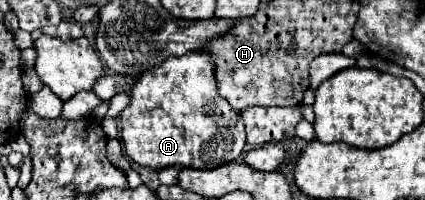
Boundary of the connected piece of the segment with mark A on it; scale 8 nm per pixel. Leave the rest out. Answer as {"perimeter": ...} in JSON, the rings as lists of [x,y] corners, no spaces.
{"perimeter":[[[187,53],[183,57],[169,57],[159,67],[143,73],[131,87],[131,105],[121,113],[121,139],[129,159],[141,167],[161,171],[165,167],[179,169],[215,169],[231,163],[243,155],[245,127],[233,107],[217,93],[213,61],[205,53]]]}

